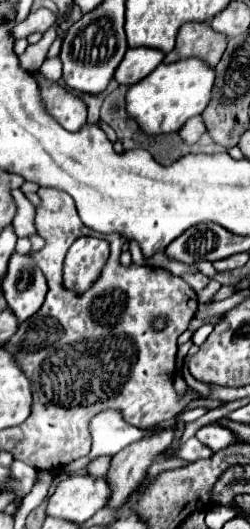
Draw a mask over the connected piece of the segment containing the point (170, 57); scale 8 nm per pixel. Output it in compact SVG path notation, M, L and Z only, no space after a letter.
M189 21L181 27L177 45L171 53L165 55L165 63L187 59L187 57L201 57L209 65L217 65L225 47L227 47L227 37L213 31L209 23Z

